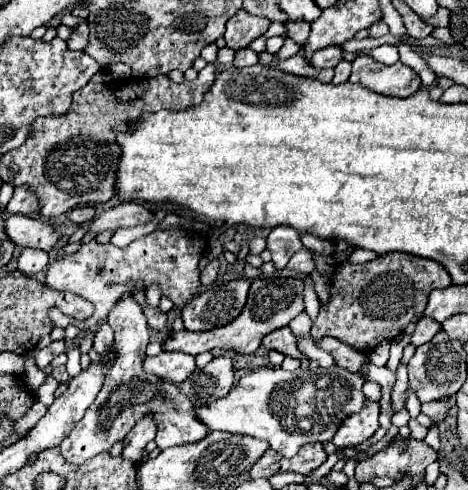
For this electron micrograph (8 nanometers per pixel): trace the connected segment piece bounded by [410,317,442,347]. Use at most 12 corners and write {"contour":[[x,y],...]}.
{"contour":[[422,317],[410,343],[420,347],[442,329],[440,323]]}

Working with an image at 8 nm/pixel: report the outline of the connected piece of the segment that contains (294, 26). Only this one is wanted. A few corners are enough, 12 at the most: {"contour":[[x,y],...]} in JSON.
{"contour":[[286,23],[288,37],[302,47],[310,35],[310,23]]}

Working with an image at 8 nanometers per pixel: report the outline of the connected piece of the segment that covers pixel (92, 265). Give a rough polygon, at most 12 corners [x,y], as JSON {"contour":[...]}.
{"contour":[[156,229],[128,247],[84,243],[48,265],[46,285],[94,305],[56,327],[96,329],[124,291],[158,283],[184,307],[208,241]]}

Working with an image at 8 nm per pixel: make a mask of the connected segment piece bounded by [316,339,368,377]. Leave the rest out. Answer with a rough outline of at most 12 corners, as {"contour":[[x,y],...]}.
{"contour":[[338,339],[316,345],[336,359],[338,367],[364,377],[368,357]]}

